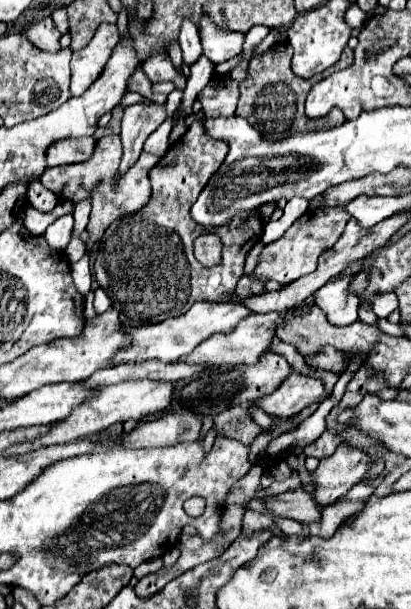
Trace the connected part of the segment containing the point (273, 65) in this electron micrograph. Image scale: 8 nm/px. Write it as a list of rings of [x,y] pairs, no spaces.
[[[286,41],[276,43],[266,53],[252,57],[250,77],[244,83],[240,83],[240,101],[238,101],[236,115],[244,117],[254,129],[260,131],[260,135],[270,137],[270,139],[280,139],[280,137],[288,137],[298,131],[316,131],[320,127],[326,127],[328,125],[326,119],[308,119],[304,115],[304,101],[306,101],[306,95],[314,83],[318,83],[318,81],[326,79],[330,73],[346,69],[354,63],[354,53],[350,47],[345,47],[341,56],[335,67],[320,73],[318,77],[312,77],[310,81],[306,81],[306,79],[296,77],[290,69],[290,59],[292,59],[290,43],[286,43]]]

